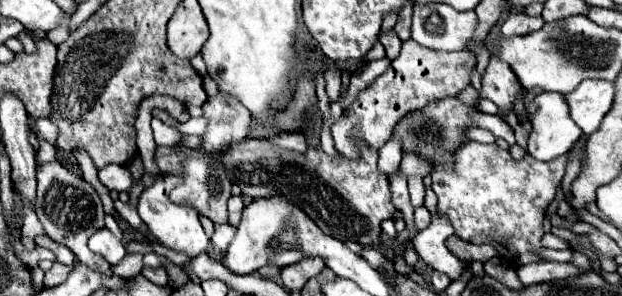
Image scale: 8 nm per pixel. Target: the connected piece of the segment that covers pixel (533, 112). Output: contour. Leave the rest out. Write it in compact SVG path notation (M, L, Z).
M541 93L527 105L529 121L533 125L533 131L529 135L529 147L527 153L533 155L539 161L553 161L559 155L565 155L573 149L577 139L583 135L583 131L577 127L577 123L569 115L569 105L565 95L561 93Z

